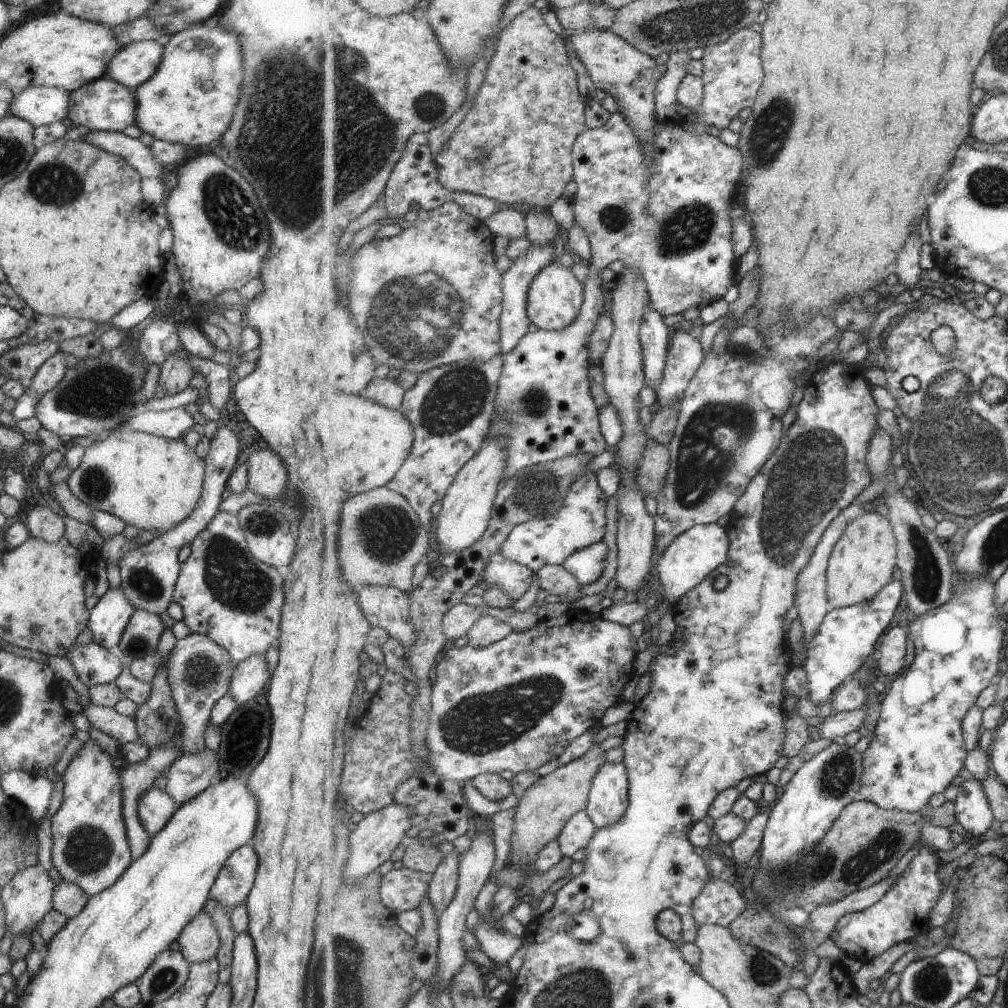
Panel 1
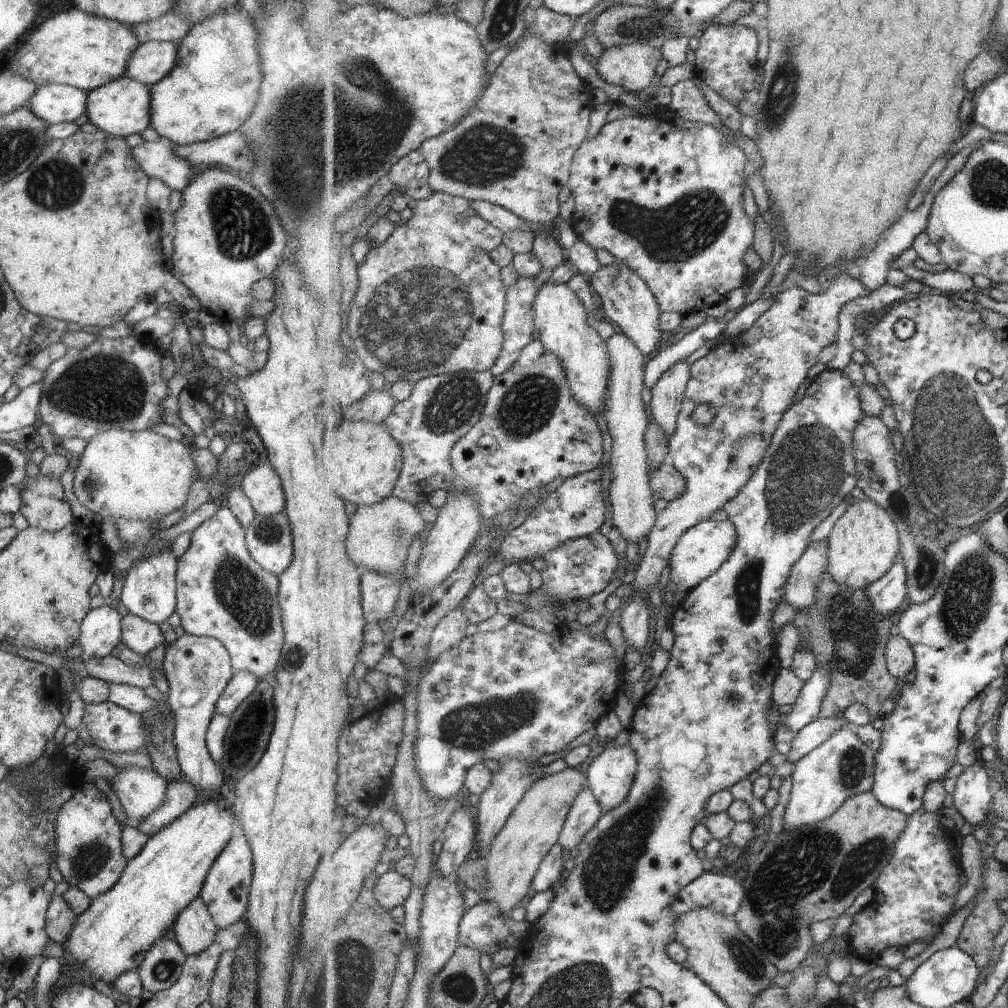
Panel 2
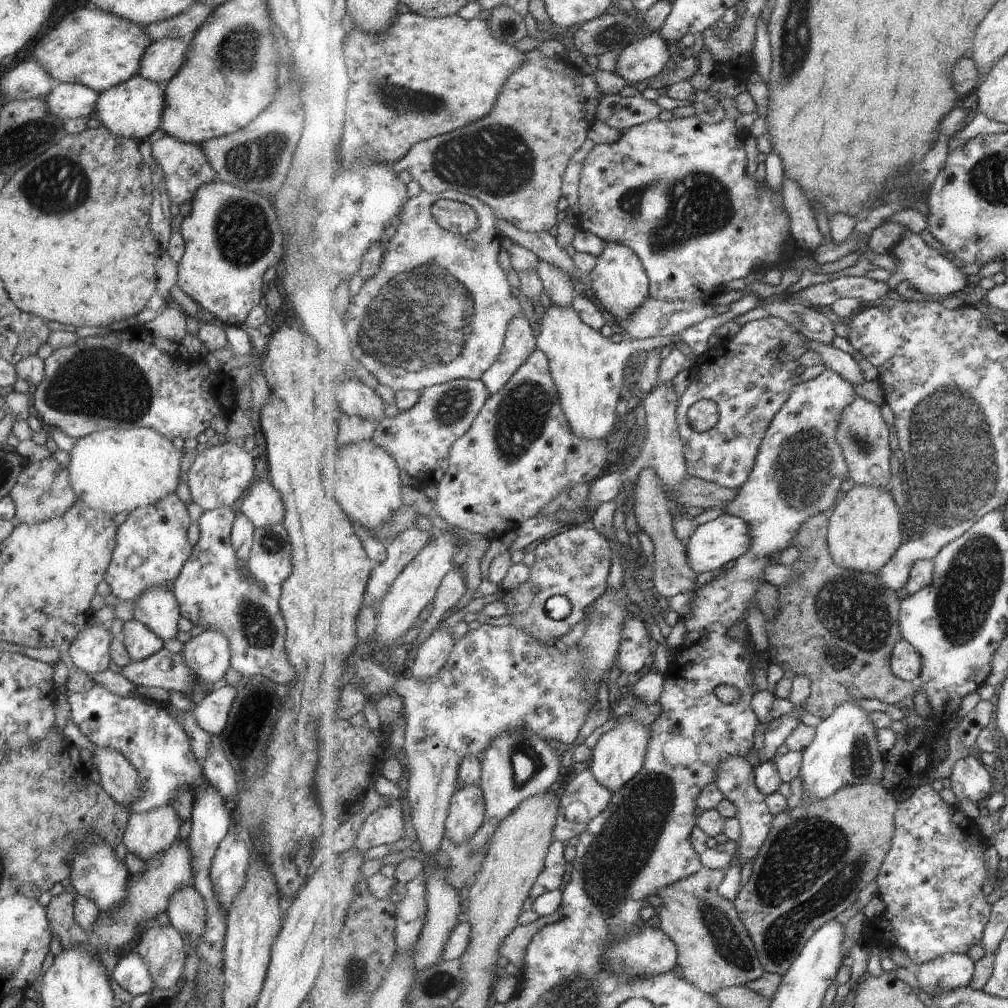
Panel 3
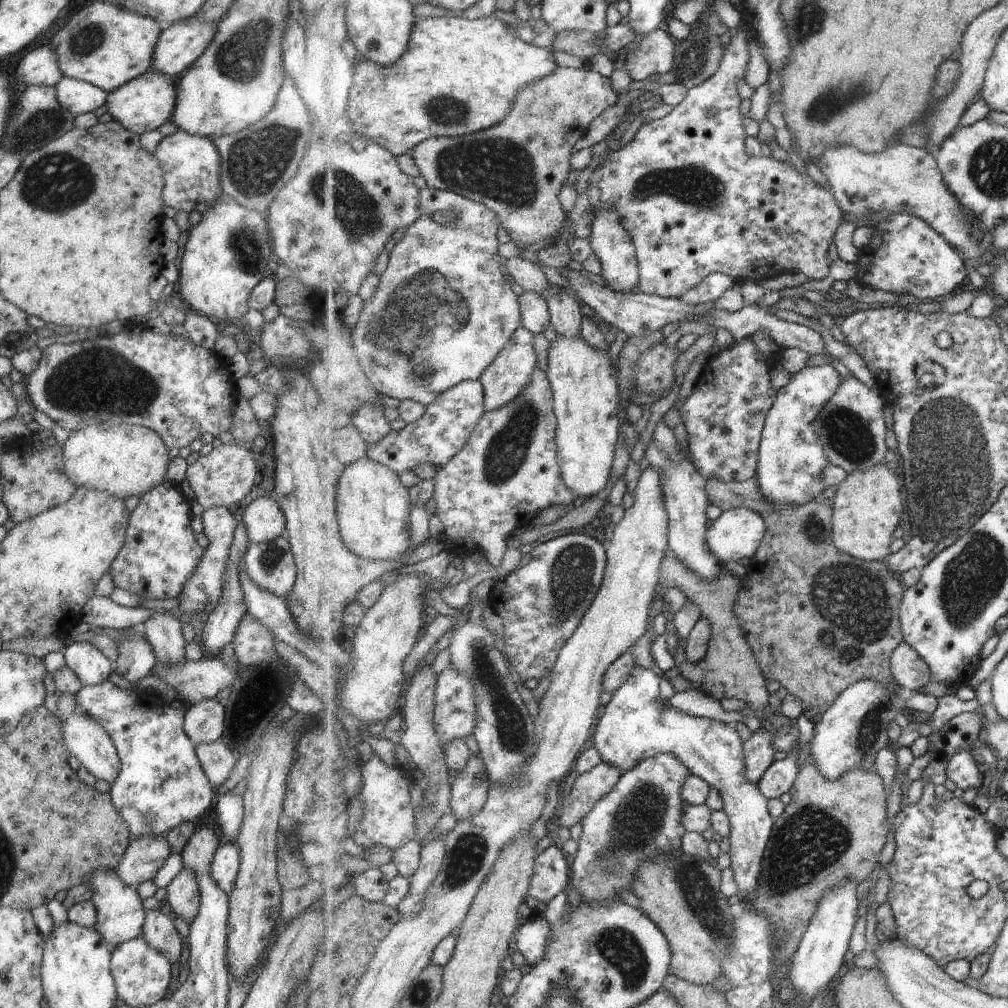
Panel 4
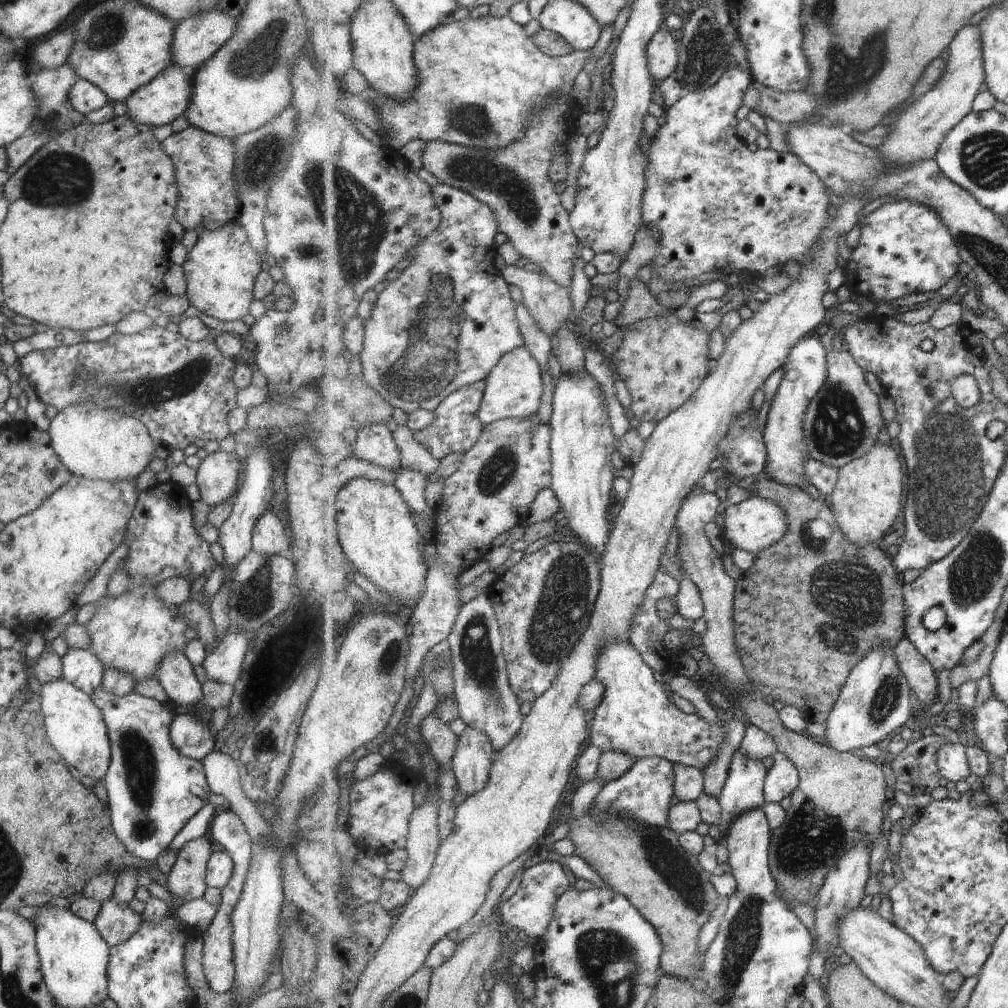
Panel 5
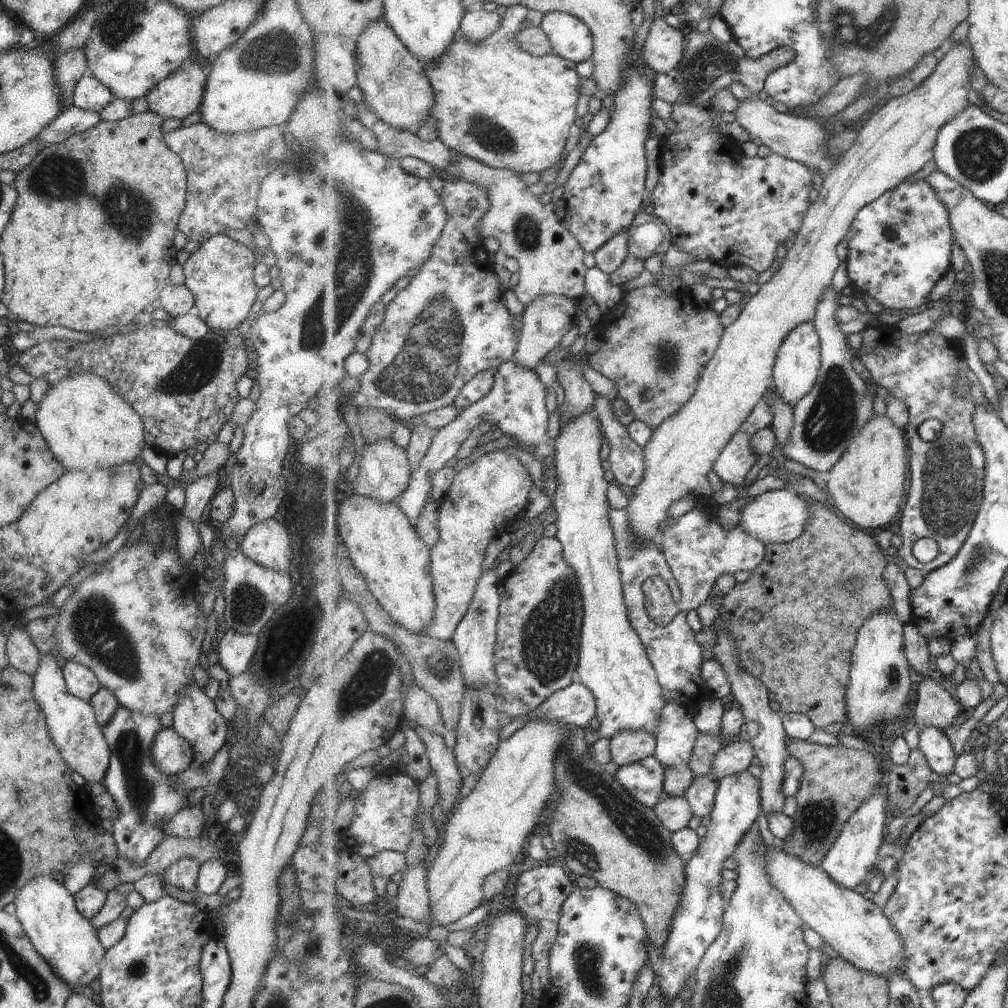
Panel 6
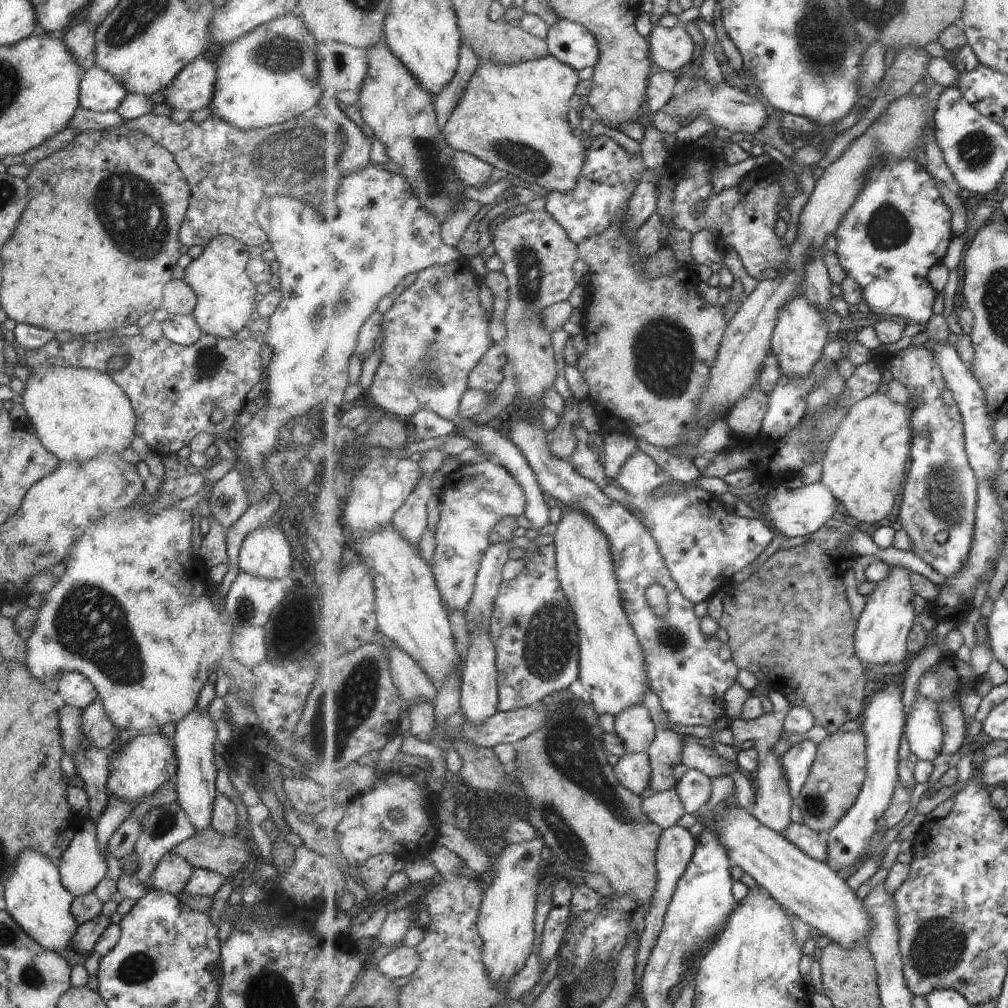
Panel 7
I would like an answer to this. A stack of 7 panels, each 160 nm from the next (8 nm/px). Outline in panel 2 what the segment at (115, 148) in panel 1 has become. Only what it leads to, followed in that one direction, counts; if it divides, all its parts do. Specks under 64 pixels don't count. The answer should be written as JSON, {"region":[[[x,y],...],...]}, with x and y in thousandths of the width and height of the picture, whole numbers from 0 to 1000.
{"region":[[[164,137],[142,140],[129,147],[131,158],[150,178],[158,178],[170,188],[180,188],[190,178],[188,163],[171,153],[170,141]]]}

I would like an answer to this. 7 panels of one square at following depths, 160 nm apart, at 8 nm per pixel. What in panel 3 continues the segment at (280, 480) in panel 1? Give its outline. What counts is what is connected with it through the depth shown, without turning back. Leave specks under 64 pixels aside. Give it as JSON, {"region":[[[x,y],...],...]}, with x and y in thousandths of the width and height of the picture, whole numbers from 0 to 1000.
{"region":[[[254,476],[242,488],[237,504],[252,524],[279,518],[281,500],[267,476]]]}

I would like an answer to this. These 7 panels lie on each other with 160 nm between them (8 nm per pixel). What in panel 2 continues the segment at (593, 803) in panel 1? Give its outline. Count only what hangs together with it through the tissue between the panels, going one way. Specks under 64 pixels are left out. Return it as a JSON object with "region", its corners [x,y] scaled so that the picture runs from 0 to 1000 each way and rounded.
{"region":[[[624,737],[603,741],[591,746],[582,765],[582,780],[597,798],[598,808],[622,794],[633,765],[633,750]]]}

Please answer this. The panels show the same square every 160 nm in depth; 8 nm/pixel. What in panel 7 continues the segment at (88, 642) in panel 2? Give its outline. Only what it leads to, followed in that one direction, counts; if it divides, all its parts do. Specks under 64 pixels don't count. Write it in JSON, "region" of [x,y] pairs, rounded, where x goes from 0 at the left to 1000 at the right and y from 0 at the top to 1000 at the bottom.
{"region":[[[63,667],[57,677],[59,697],[82,704],[94,691],[93,681],[79,667]]]}

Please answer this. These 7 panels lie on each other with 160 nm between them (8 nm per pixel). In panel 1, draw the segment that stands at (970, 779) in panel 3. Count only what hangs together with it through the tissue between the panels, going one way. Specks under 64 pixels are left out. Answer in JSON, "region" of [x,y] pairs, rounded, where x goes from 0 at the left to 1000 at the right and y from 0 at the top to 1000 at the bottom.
{"region":[[[963,773],[953,777],[950,786],[946,795],[950,815],[960,824],[962,832],[977,832],[988,812],[975,779],[971,773]]]}

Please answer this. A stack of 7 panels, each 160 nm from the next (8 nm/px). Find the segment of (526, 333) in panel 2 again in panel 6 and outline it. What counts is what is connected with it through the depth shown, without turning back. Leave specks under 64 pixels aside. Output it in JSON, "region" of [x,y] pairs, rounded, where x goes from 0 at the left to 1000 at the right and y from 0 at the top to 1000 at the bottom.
{"region":[[[513,358],[500,359],[494,364],[490,384],[487,389],[474,397],[471,401],[463,403],[456,412],[443,423],[437,425],[432,432],[431,438],[426,448],[420,453],[419,459],[411,466],[404,486],[396,494],[396,502],[404,509],[410,520],[413,514],[418,512],[422,500],[428,494],[428,470],[432,470],[436,464],[439,464],[457,444],[459,437],[467,433],[479,419],[486,419],[496,427],[510,435],[514,443],[525,446],[535,458],[537,454],[543,454],[550,461],[550,438],[543,433],[543,421],[545,421],[545,407],[543,407],[542,381],[535,375],[531,367],[516,362]]]}

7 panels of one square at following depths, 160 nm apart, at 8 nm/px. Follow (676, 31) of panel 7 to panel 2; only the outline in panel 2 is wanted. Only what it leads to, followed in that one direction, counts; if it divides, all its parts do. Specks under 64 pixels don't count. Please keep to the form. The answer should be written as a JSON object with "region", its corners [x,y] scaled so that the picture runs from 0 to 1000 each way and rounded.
{"region":[[[643,44],[610,45],[598,47],[597,55],[590,60],[590,67],[614,89],[638,91],[651,83],[650,69],[658,58],[657,49]]]}

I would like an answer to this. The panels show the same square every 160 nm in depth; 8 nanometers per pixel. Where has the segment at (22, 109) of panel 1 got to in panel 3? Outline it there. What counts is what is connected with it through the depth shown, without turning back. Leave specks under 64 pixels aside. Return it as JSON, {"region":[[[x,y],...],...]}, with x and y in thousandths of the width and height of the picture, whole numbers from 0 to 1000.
{"region":[[[58,81],[44,95],[44,103],[57,118],[65,120],[91,115],[97,93],[97,90],[79,83]]]}

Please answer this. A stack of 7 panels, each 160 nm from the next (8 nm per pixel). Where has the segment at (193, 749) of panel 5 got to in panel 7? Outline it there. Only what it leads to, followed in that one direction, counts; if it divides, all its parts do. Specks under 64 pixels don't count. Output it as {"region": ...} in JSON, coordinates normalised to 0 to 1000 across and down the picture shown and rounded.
{"region":[[[159,727],[139,729],[134,728],[117,745],[107,748],[107,772],[105,774],[106,788],[116,796],[122,792],[126,794],[126,801],[130,795],[142,789],[152,787],[157,780],[175,768],[176,753],[170,734]]]}

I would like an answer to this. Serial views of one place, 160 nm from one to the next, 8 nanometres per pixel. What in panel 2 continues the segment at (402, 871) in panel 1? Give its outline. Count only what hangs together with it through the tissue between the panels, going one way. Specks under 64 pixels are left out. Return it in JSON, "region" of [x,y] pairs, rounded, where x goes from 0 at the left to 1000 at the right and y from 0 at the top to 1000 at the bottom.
{"region":[[[385,863],[376,869],[372,889],[386,904],[401,898],[410,884],[409,873],[392,863]]]}

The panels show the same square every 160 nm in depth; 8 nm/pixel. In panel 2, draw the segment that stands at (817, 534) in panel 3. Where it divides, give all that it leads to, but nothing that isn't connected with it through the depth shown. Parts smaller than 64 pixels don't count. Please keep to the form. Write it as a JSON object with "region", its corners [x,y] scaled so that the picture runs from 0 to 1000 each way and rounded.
{"region":[[[822,567],[817,571],[817,576],[813,582],[808,603],[799,608],[790,608],[787,620],[796,629],[796,639],[794,641],[805,642],[810,649],[812,659],[816,658],[820,660],[825,667],[827,677],[816,695],[813,712],[828,712],[832,706],[837,706],[841,700],[851,696],[857,698],[868,712],[872,711],[876,696],[890,683],[889,671],[886,671],[882,667],[879,660],[879,641],[881,635],[884,633],[882,625],[884,625],[885,621],[882,614],[882,612],[871,610],[867,606],[867,602],[859,590],[859,585],[845,584],[833,580],[831,577],[828,577],[828,574]]]}

